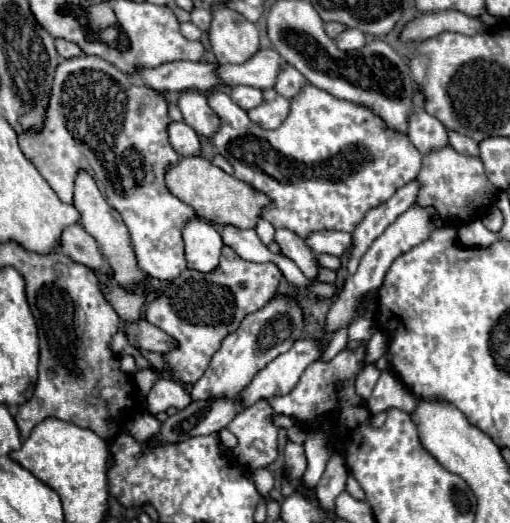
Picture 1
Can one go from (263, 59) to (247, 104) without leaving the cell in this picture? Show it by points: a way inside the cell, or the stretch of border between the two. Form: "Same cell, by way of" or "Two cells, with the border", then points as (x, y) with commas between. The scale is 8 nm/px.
Two cells, with the border (228, 89), (239, 85), (248, 85), (253, 86), (254, 88), (259, 88), (263, 91)

